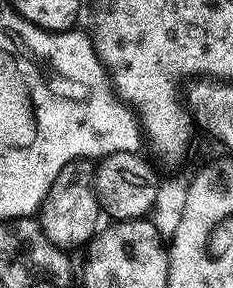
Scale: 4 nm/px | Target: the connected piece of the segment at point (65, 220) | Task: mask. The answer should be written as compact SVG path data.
M92 160L72 161L55 175L55 183L51 183L51 191L47 191L45 201L39 210L39 220L42 231L66 251L72 250L72 245L84 246L93 240L98 232L97 220L103 217L103 210L97 202L97 189L93 186L95 165Z

